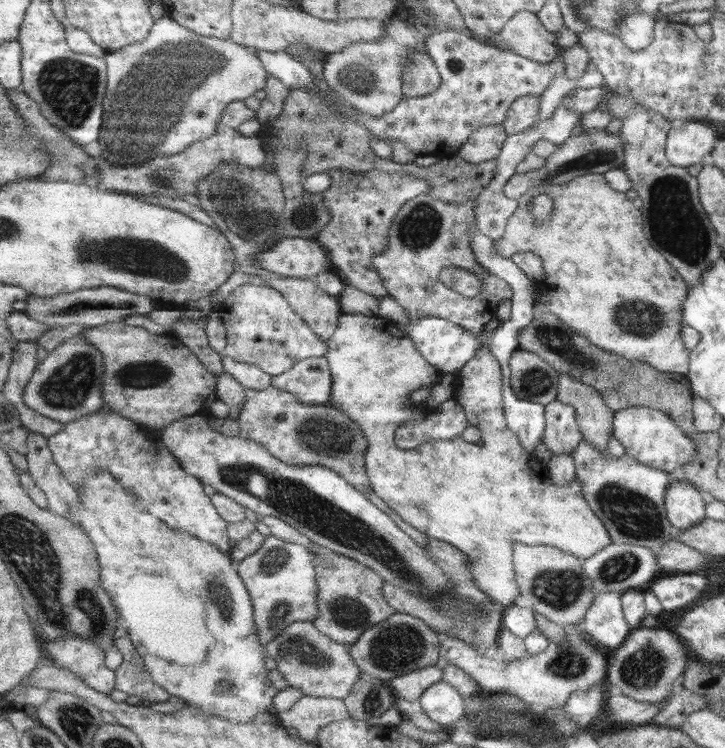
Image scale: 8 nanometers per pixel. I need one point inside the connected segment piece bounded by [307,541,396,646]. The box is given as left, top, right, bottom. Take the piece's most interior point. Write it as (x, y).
(350, 599)

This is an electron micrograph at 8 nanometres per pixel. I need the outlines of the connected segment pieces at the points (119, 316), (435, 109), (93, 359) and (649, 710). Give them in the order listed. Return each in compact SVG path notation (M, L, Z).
M101 286L84 288L76 290L76 292L68 292L68 294L56 294L50 298L29 295L23 312L24 315L54 328L68 324L83 324L86 327L93 327L109 322L120 322L132 315L147 315L152 310L158 310L158 303L154 301L154 298L120 290L113 286Z
M438 32L426 38L426 52L437 66L440 86L424 97L406 97L391 112L379 118L367 116L342 102L325 102L342 119L353 119L378 142L404 144L419 155L457 156L460 147L480 126L500 124L509 107L521 97L541 99L556 76L566 74L564 57L558 53L550 62L539 63L522 55L486 45L464 32Z
M74 335L53 349L36 366L30 381L24 386L22 401L38 414L64 424L97 412L104 403L104 366L102 351L84 335Z
M606 688L604 692L603 713L608 716L610 726L618 724L645 725L649 724L654 716L670 698L666 698L662 704L650 704L650 702L638 702L622 694L620 690Z

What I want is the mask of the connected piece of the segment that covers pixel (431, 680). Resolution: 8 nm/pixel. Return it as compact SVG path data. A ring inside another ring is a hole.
M438 663L398 675L387 683L398 697L409 701L418 701L424 690L440 680L442 680L442 669Z

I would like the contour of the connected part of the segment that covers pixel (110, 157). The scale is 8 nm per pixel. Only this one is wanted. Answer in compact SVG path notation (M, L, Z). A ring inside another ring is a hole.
M155 22L146 38L124 48L106 53L107 88L103 101L104 115L97 139L102 157L112 167L127 168L140 165L156 156L173 156L190 144L216 133L222 114L230 102L245 101L266 86L271 76L254 49L232 39L200 36L176 22Z

